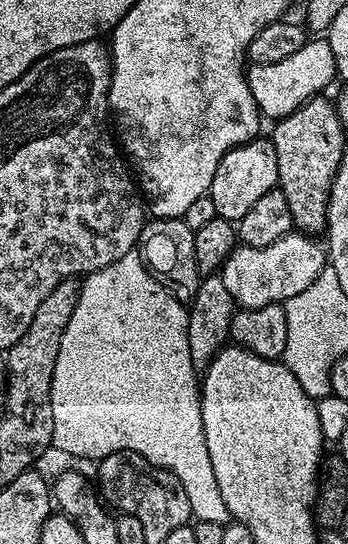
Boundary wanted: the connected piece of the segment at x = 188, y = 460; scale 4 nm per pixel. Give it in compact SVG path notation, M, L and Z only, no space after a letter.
M133 250L122 254L118 262L110 262L97 272L89 272L80 284L80 297L74 306L74 314L70 314L70 322L62 334L62 346L58 350L58 358L54 366L52 379L52 409L54 410L54 434L52 442L55 451L65 452L68 456L81 456L84 460L99 462L105 456L115 452L134 452L148 464L156 468L164 468L186 490L186 498L190 502L190 510L196 520L202 522L218 522L227 525L232 520L230 510L226 510L226 501L222 499L222 490L218 490L218 478L214 478L214 466L210 463L210 450L206 450L206 434L202 426L202 410L200 409L200 386L198 369L190 358L190 334L188 333L188 308L181 297L171 293L148 272L139 251Z

